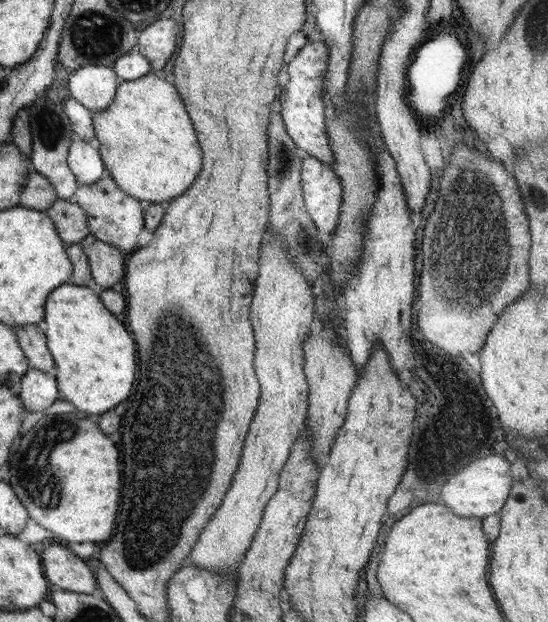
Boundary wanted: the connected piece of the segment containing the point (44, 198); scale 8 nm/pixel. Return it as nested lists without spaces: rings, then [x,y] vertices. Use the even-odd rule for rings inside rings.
[[[31,169],[21,192],[20,205],[46,212],[56,199],[58,195],[50,180]]]

